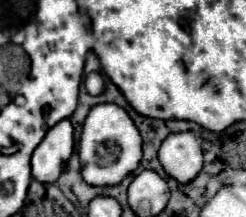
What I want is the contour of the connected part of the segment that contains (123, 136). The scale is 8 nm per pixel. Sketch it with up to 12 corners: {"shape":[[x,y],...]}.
{"shape":[[92,107],[78,143],[88,185],[120,185],[142,159],[124,109]]}

